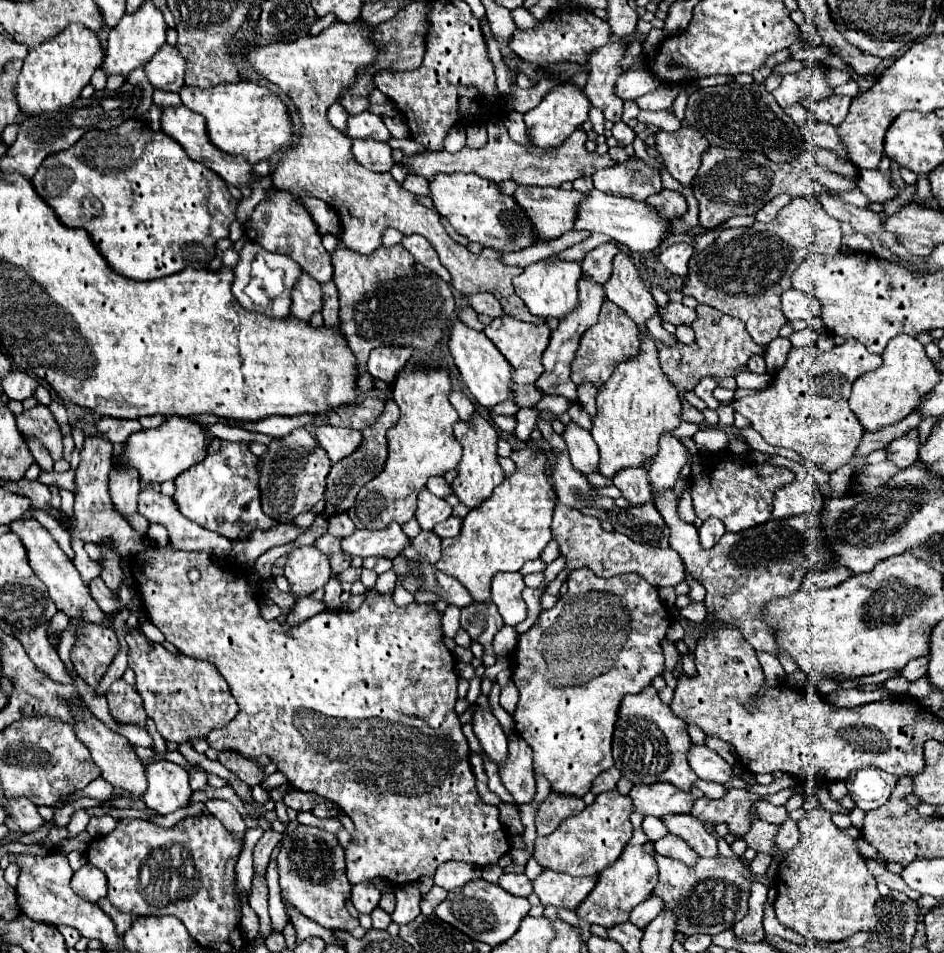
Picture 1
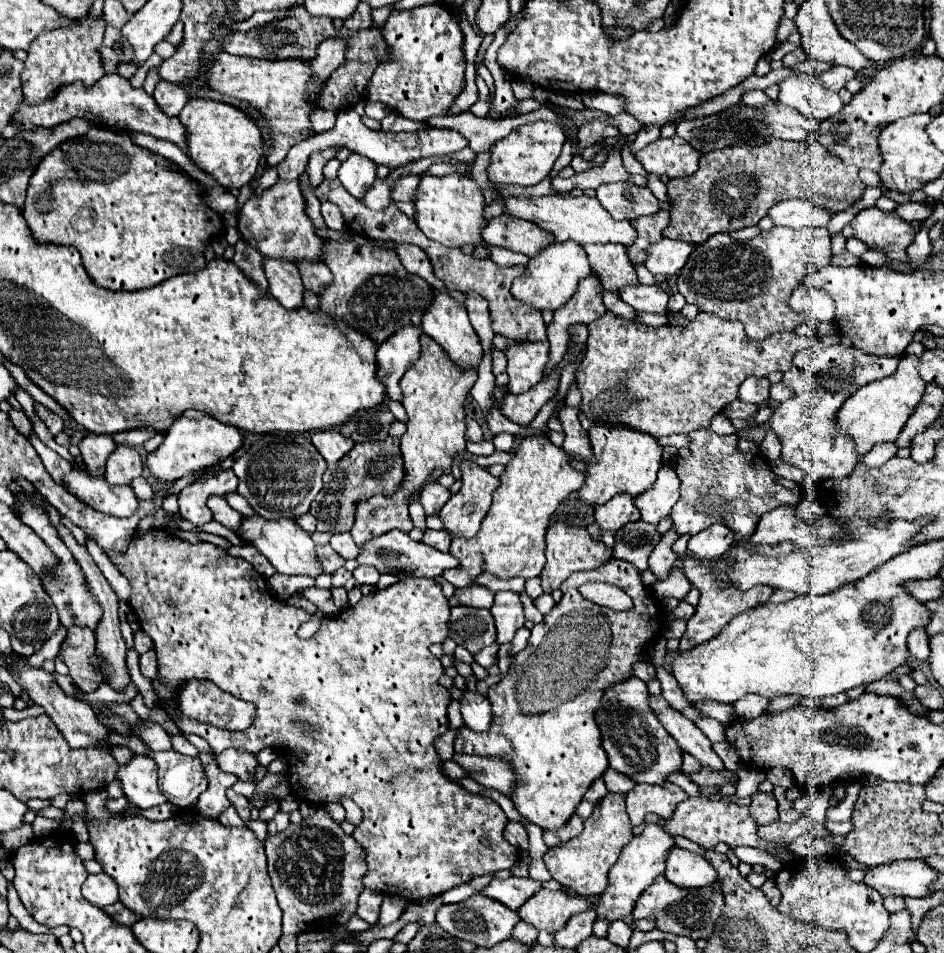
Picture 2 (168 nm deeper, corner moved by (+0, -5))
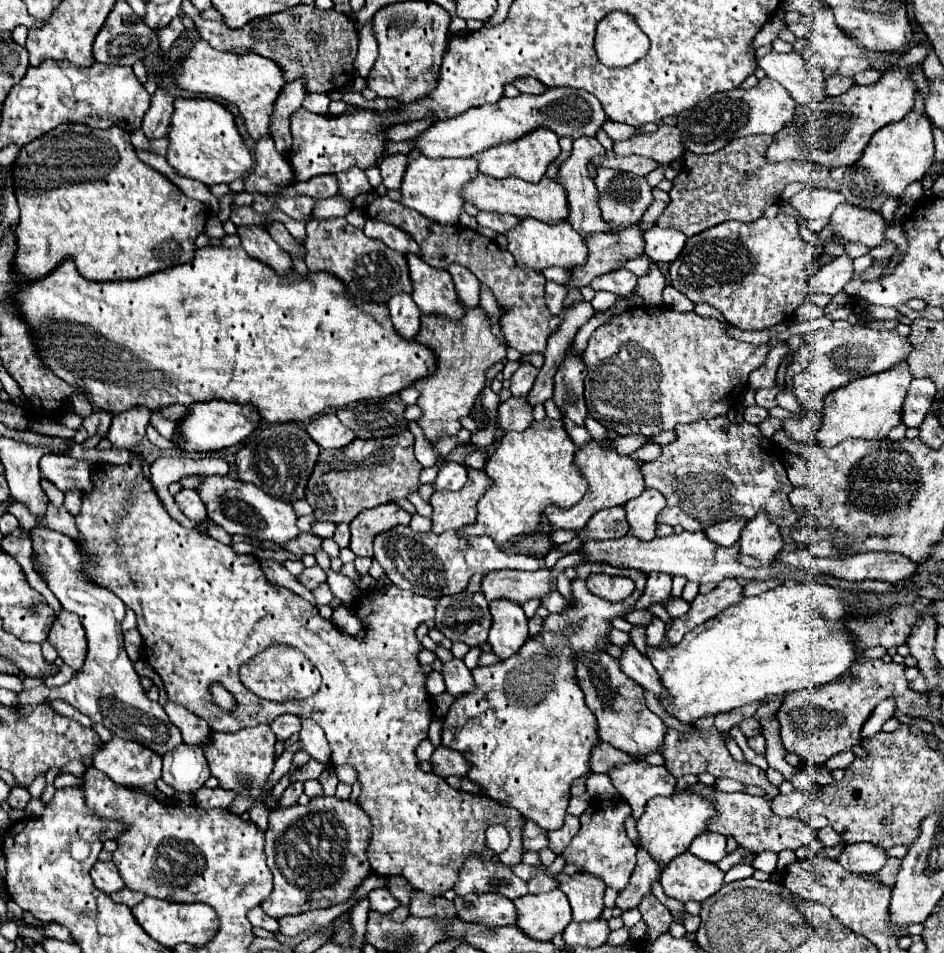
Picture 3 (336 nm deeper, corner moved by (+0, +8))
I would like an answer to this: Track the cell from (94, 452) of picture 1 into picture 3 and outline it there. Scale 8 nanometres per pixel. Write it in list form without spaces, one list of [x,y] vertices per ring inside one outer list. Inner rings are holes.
[[[97,409],[89,417],[83,419],[83,427],[87,429],[89,435],[95,435],[95,433],[105,435],[109,431],[109,425],[111,425],[111,413],[103,409]]]

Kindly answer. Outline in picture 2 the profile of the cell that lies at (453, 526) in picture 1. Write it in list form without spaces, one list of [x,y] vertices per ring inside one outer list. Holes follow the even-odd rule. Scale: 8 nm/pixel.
[[[425,530],[421,542],[429,544],[441,552],[449,552],[449,544],[451,544],[449,538],[451,538],[451,534],[447,530]]]

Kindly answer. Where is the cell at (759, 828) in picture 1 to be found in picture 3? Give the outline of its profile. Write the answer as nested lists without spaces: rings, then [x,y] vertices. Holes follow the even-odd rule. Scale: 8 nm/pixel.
[[[791,791],[789,795],[777,795],[773,801],[771,801],[771,807],[777,815],[781,817],[797,817],[801,807],[813,797],[811,791]]]

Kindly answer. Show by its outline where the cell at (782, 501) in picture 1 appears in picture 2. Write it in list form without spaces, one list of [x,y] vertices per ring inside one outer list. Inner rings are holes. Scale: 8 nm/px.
[[[783,504],[771,512],[765,512],[757,524],[757,532],[751,538],[751,544],[781,544],[787,540],[797,542],[799,546],[817,544],[817,532],[813,526],[807,526],[797,514],[795,504]]]

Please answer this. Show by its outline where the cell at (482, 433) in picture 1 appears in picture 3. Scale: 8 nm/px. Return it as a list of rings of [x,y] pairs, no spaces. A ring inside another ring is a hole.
[[[469,469],[467,477],[469,481],[459,491],[435,491],[431,495],[431,531],[435,535],[441,535],[447,529],[461,529],[475,523],[477,499],[487,491],[489,477],[475,469]]]

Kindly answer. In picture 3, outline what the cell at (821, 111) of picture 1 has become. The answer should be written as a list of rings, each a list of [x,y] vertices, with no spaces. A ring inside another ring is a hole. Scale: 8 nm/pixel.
[[[771,51],[763,57],[757,57],[757,65],[767,73],[769,79],[781,83],[799,105],[825,99],[825,75],[821,75],[817,69],[811,73],[799,53],[783,55]]]

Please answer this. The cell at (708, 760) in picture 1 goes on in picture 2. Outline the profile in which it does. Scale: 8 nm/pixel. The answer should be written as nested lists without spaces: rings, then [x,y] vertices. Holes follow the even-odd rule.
[[[651,696],[651,704],[653,704],[653,710],[657,712],[661,724],[665,726],[665,730],[677,740],[677,744],[681,746],[683,752],[697,758],[701,766],[707,766],[707,768],[711,768],[715,772],[725,770],[725,764],[715,754],[713,744],[709,742],[709,738],[691,720],[687,720],[683,714],[673,710],[665,702],[665,698]]]

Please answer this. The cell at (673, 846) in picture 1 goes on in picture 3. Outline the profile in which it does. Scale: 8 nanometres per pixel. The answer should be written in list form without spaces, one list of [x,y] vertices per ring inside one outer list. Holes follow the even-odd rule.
[[[689,851],[673,859],[661,873],[661,885],[667,897],[681,903],[705,901],[723,887],[725,873],[703,859],[697,859]]]

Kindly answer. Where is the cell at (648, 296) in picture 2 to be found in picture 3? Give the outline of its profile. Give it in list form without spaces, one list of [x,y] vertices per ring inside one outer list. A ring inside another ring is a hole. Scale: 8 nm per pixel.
[[[617,269],[611,273],[599,275],[591,281],[591,287],[595,291],[609,291],[615,295],[629,295],[633,293],[635,285],[637,285],[637,277],[627,269]]]

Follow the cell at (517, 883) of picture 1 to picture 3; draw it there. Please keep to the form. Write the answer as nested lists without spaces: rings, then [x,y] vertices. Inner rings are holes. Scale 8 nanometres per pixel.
[[[473,853],[465,859],[453,889],[457,895],[501,893],[513,901],[527,893],[527,883],[509,867],[495,865],[493,861],[479,861],[479,853]]]

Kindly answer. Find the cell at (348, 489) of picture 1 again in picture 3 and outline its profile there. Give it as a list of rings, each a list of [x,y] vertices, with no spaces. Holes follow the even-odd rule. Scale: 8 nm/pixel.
[[[393,435],[387,439],[367,439],[367,441],[353,439],[343,449],[331,449],[331,451],[319,453],[319,459],[305,487],[305,499],[313,507],[313,513],[319,521],[351,523],[363,509],[377,507],[383,503],[393,503],[417,491],[421,469],[423,469],[421,463],[413,455],[413,435]]]

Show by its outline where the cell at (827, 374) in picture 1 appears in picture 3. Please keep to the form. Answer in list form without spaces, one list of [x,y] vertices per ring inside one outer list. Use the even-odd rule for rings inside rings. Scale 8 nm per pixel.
[[[867,325],[849,327],[849,329],[835,329],[835,327],[821,329],[813,335],[807,335],[807,343],[815,349],[811,367],[793,377],[793,391],[797,399],[803,403],[803,411],[797,415],[803,415],[803,417],[809,413],[821,413],[823,395],[827,395],[829,391],[843,387],[853,379],[887,371],[897,363],[907,361],[909,353],[913,351],[913,345],[909,343],[909,339],[899,335],[897,331],[887,331],[887,329],[879,331]]]

